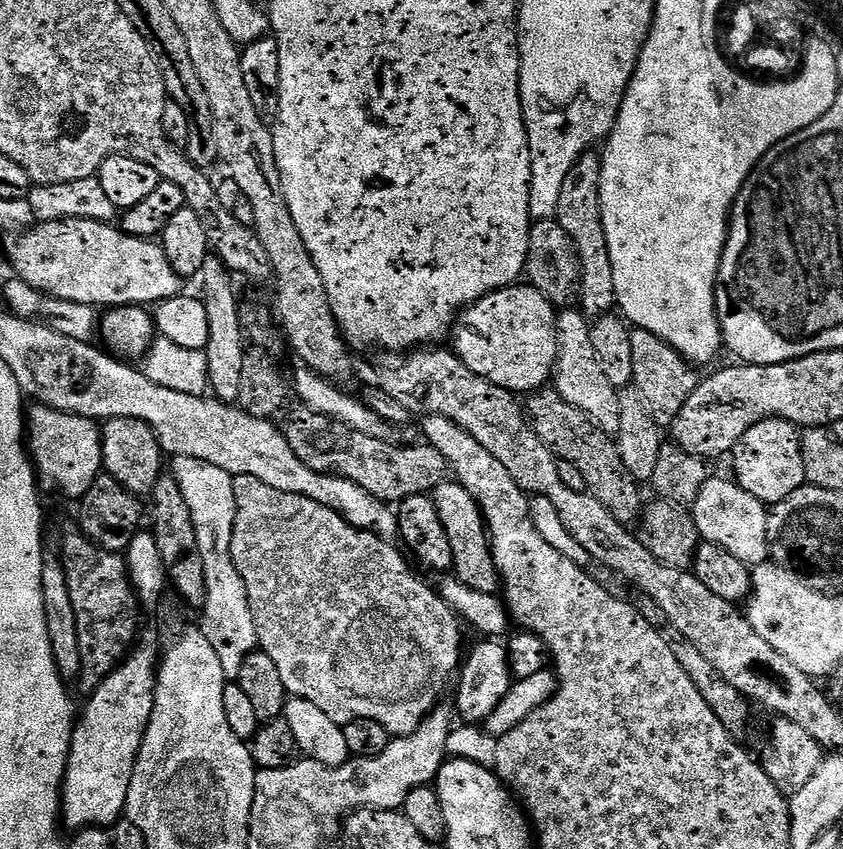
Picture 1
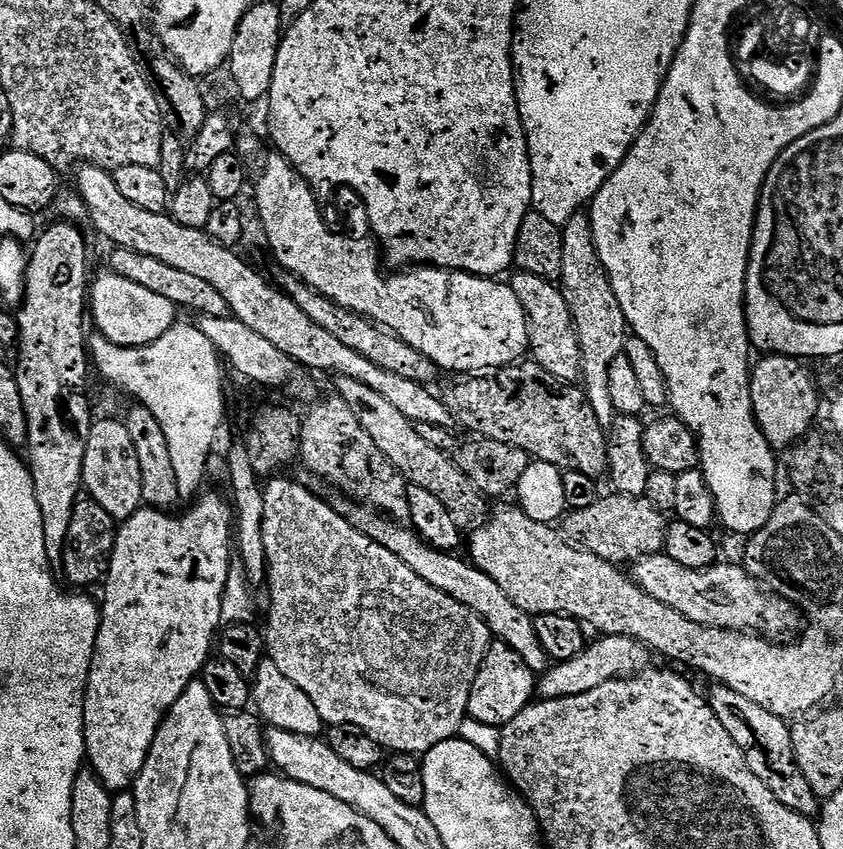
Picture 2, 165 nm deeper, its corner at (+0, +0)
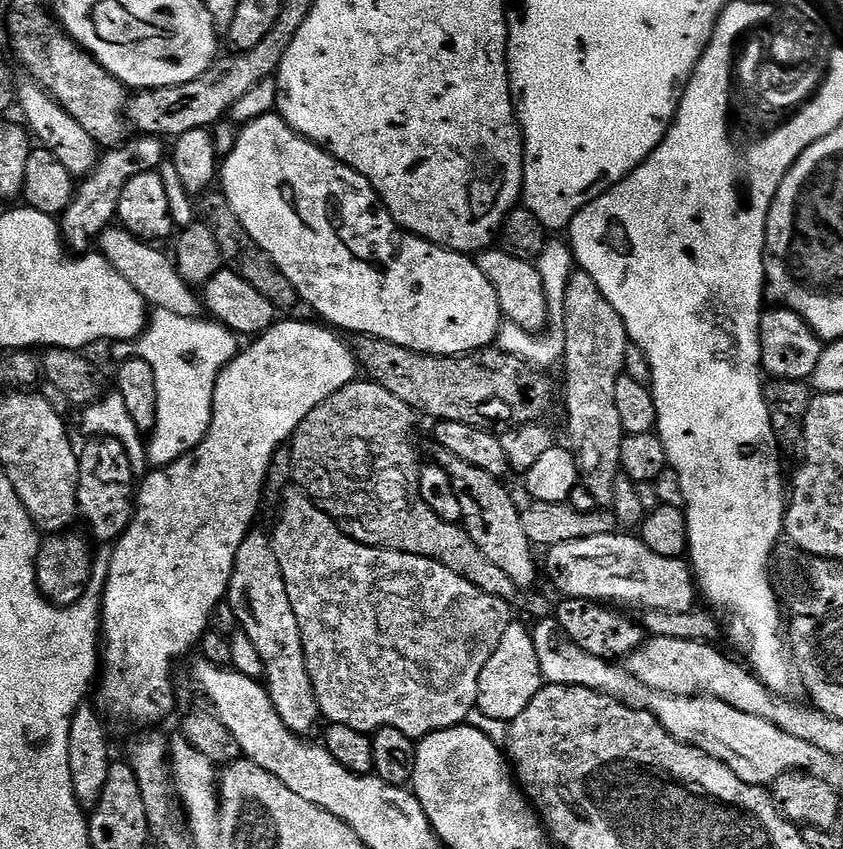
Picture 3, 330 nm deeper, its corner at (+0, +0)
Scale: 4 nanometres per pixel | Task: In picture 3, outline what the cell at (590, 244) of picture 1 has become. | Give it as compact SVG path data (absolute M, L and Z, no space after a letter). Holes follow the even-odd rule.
M576 270L570 278L570 286L566 286L566 306L564 307L564 408L568 411L568 440L572 457L576 459L576 469L580 475L578 483L590 490L590 498L594 498L597 506L611 505L614 498L614 482L621 476L620 457L625 432L618 414L618 405L614 398L614 390L618 387L618 378L624 375L626 350L630 343L628 331L618 318L618 310L606 302L606 294L598 290L598 282L590 278L590 274Z

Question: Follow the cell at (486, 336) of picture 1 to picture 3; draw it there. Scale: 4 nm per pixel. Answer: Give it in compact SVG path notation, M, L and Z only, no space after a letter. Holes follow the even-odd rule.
M278 114L251 120L240 128L240 137L238 142L234 142L234 150L230 150L230 154L223 157L222 167L218 172L218 184L222 195L230 202L230 210L234 210L238 222L246 226L246 234L250 234L250 238L254 238L254 242L258 242L258 246L266 250L266 254L270 254L274 266L278 266L278 270L282 270L282 274L290 278L290 286L294 286L294 290L298 290L301 298L312 307L313 313L333 329L344 334L361 332L367 336L382 338L415 352L423 352L426 356L464 356L467 352L478 352L497 343L502 323L498 294L494 294L490 278L486 278L486 274L478 270L475 259L463 252L451 252L449 248L441 248L439 244L423 240L413 232L405 232L394 222L374 186L370 186L370 182L362 178L358 170L346 166L321 145L310 142L305 136L295 132Z

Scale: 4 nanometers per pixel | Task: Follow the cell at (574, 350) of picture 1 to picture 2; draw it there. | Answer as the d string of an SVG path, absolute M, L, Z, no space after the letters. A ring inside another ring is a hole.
M517 271L516 277L510 280L514 294L518 294L518 302L522 302L522 310L528 319L528 347L531 359L546 374L554 374L554 378L562 384L576 384L580 380L582 370L582 350L578 346L576 325L572 323L570 306L566 306L566 298L553 281L538 278L538 274Z

